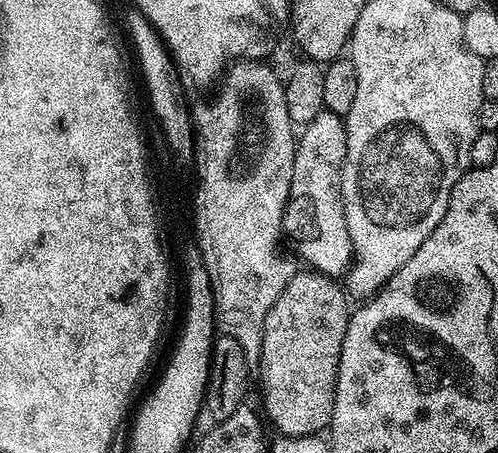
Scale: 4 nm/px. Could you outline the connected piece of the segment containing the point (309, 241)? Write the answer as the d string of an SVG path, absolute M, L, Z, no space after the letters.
M323 109L308 125L302 126L295 143L295 158L293 159L293 179L291 180L290 208L311 211L311 227L299 245L299 253L308 261L310 268L316 273L324 273L327 277L336 279L346 274L353 259L349 227L345 227L345 211L341 195L341 175L347 150L347 127L344 118L336 113Z

